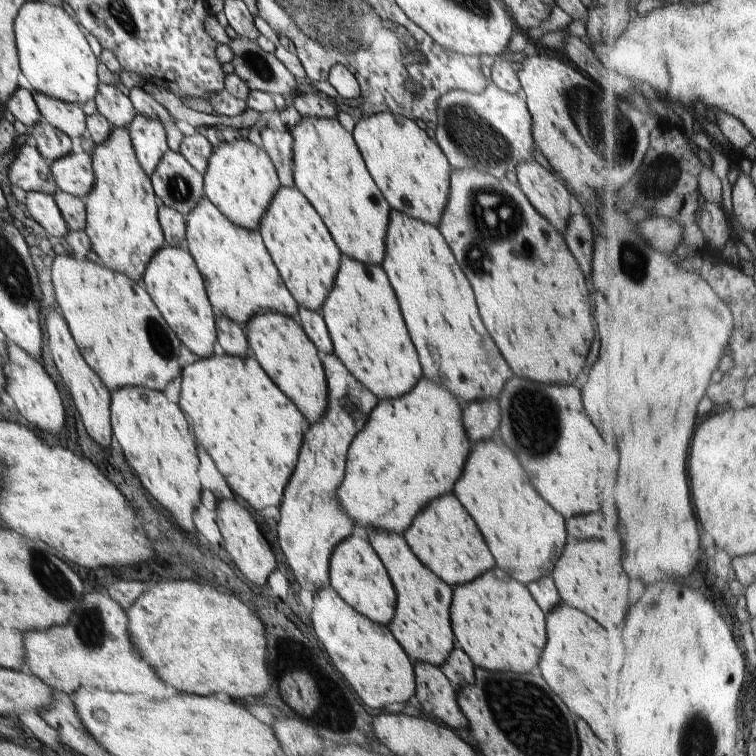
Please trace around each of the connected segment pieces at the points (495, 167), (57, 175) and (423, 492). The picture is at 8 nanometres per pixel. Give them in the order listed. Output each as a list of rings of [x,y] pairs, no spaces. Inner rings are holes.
[[[493,82],[482,93],[450,90],[436,102],[436,115],[436,141],[453,169],[474,166],[500,178],[516,171],[520,162],[533,159],[533,118],[523,94],[510,94]]]
[[[86,152],[68,154],[50,162],[57,189],[74,197],[84,199],[94,187],[95,173],[91,156]]]
[[[424,376],[410,390],[410,394],[377,402],[363,430],[358,432],[350,444],[347,451],[348,460],[345,463],[346,476],[336,492],[339,506],[356,522],[357,533],[367,538],[367,532],[376,528],[401,534],[412,524],[414,516],[424,506],[444,494],[453,492],[472,449],[468,448],[460,408],[463,407],[452,392],[448,392],[446,388],[442,390],[440,384]]]

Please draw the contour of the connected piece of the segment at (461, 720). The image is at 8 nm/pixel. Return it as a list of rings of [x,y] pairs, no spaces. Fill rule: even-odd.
[[[414,662],[413,667],[417,686],[415,694],[424,714],[444,722],[457,733],[467,733],[468,719],[456,702],[457,691],[440,667],[426,662]]]

